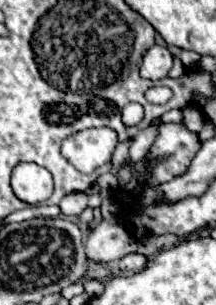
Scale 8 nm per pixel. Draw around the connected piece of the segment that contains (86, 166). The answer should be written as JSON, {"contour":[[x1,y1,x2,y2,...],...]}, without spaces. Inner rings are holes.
{"contour":[[93,127,67,137,61,145,62,155,80,172,92,173,97,167,110,160,110,154,117,145,117,133,111,127]]}

